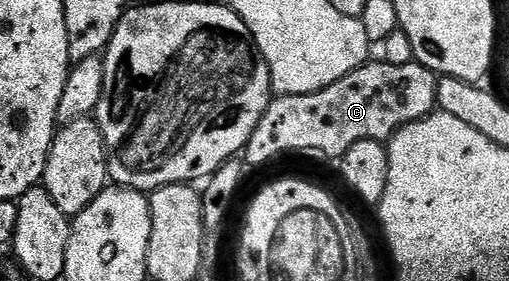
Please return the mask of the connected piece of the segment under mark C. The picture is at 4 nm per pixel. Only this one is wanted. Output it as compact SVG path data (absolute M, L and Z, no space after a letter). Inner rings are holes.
M417 61L374 62L355 67L352 73L319 91L271 98L264 117L260 117L260 125L246 140L245 162L262 167L289 151L319 151L338 161L356 141L388 141L404 125L425 119L435 110L439 76L433 71Z

